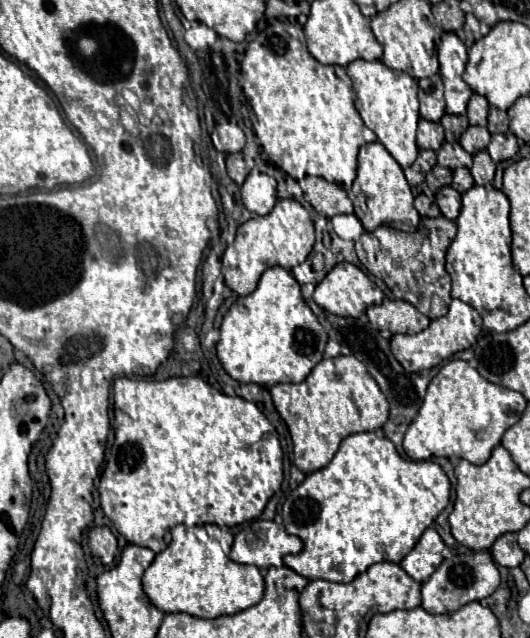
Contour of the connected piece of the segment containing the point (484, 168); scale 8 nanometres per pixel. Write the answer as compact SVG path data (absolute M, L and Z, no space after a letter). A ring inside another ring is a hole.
M486 150L474 154L474 166L470 172L478 186L490 186L494 180L494 170L496 170L496 164L492 162L492 158L488 156Z

